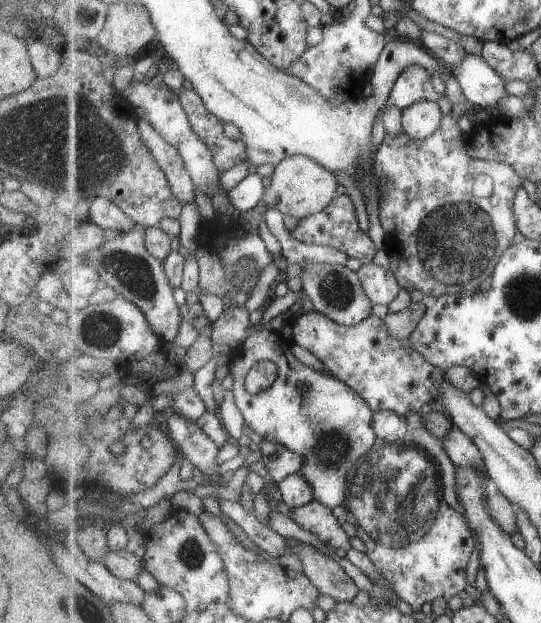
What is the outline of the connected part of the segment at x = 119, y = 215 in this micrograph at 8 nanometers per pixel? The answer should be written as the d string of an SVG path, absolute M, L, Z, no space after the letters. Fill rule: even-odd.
M94 198L85 204L89 211L91 227L99 226L103 230L113 229L121 234L135 230L135 223L111 198Z

